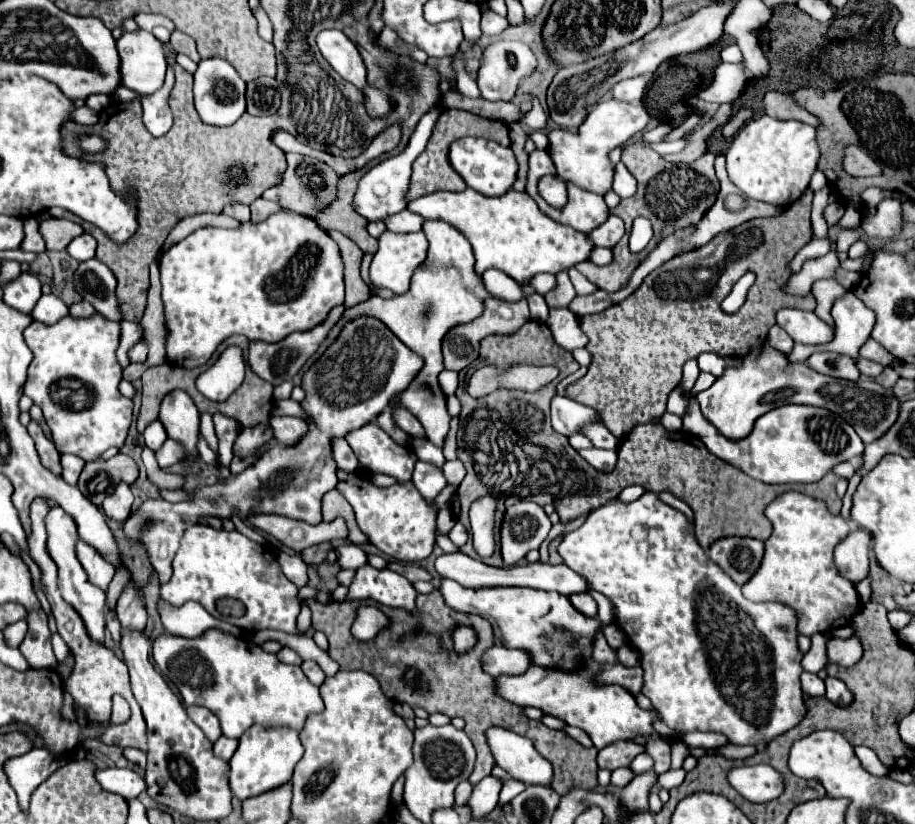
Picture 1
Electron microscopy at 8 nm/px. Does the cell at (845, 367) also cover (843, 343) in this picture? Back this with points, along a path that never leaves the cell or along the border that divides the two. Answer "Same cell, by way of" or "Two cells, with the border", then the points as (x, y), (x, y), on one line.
Two cells, with the border (806, 362), (806, 360), (813, 353), (818, 352), (842, 353), (843, 355), (848, 355), (849, 357), (854, 359), (854, 361), (856, 361)

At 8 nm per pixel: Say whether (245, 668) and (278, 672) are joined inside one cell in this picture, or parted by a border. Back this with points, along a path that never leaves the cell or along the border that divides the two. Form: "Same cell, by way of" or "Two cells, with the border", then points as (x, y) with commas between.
Same cell, by way of (261, 674)

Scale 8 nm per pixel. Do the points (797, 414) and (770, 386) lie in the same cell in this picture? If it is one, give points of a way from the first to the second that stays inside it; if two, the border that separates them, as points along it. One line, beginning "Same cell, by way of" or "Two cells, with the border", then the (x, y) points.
Two cells, with the border (753, 425), (761, 415), (765, 415), (765, 413), (773, 409), (781, 408), (783, 405), (790, 404), (825, 408), (837, 415)

